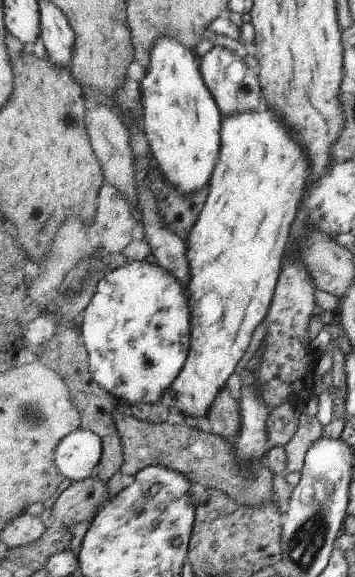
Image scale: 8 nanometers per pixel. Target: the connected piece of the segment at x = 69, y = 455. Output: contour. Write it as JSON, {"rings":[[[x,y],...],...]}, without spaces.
{"rings":[[[77,429],[56,450],[56,463],[72,482],[95,476],[103,457],[102,436],[88,430]]]}

